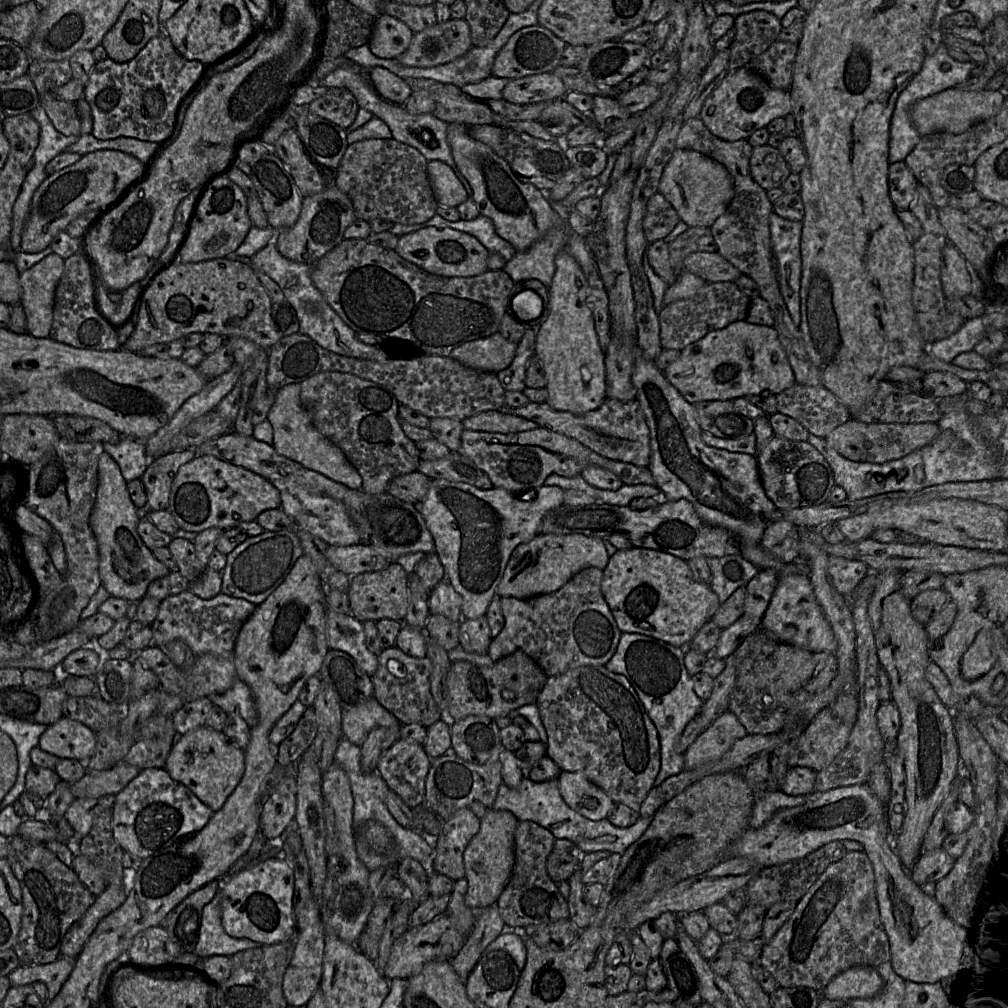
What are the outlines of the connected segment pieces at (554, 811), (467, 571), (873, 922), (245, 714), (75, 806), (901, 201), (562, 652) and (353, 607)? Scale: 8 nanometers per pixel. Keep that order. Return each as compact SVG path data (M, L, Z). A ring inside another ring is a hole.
M526 774L517 788L510 788L503 782L500 784L492 809L508 810L518 821L530 820L539 824L549 830L556 839L567 839L573 842L580 855L601 850L622 855L644 834L653 818L640 817L632 826L625 828L614 826L607 818L599 821L589 820L565 803L560 795L557 779L534 782Z
M433 479L426 497L418 504L434 540L434 552L445 569L445 578L462 598L462 619L476 619L486 614L514 549L539 535L545 515L564 504L564 490L559 486L532 488L520 498L516 494L501 487L481 490L463 482Z
M849 851L840 861L831 864L818 878L810 890L798 902L796 910L780 928L771 941L765 944L760 955L759 964L768 971L778 982L779 987L815 986L826 987L836 976L843 971L858 965L879 966L891 960L891 946L886 931L876 895L875 873L871 860L865 852Z
M238 676L233 685L223 693L209 695L213 705L222 708L226 714L240 715L252 728L257 723L257 709L249 686Z
M107 794L98 798L75 799L66 810L64 817L74 829L77 838L82 839L91 829L95 816L94 808L101 805L112 809L115 802L115 795Z
M905 161L889 165L888 188L897 211L908 211L914 203L918 182Z
M588 567L576 573L555 592L526 599L501 597L500 605L505 625L501 632L492 638L488 647L488 656L496 662L521 649L541 667L548 677L563 674L580 666L605 665L616 652L622 631L601 591L602 579L603 570Z
M396 562L374 572L354 575L349 579L349 613L361 622L391 619L404 622L409 606L409 574Z

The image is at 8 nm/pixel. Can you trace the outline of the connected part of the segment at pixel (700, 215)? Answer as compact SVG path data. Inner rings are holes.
M676 149L663 170L658 186L658 192L660 192L673 206L680 220L686 223L688 227L710 228L725 212L731 202L734 196L734 187L732 177L721 163L694 150Z

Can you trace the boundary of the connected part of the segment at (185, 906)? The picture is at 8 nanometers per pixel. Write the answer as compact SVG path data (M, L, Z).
M213 880L185 897L162 920L160 926L181 947L193 953L199 938L203 907L221 888L223 880Z

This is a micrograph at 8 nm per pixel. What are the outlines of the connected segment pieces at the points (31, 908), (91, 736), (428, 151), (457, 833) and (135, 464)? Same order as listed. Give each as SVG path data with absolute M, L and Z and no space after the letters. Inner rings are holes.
M14 835L9 838L6 859L22 891L20 930L13 946L19 963L32 966L54 962L60 957L61 943L67 930L84 915L97 896L42 842Z
M62 716L41 734L37 746L58 758L86 762L94 752L96 735L83 723Z
M337 68L322 80L316 83L311 83L310 85L320 85L327 88L342 87L348 89L354 95L359 108L366 109L371 112L374 117L381 119L388 125L393 139L416 148L428 160L428 162L432 160L440 160L449 165L466 189L468 199L472 199L472 189L468 181L458 170L452 157L450 146L447 142L447 122L435 117L433 113L419 115L409 114L403 106L391 103L380 97L374 87L369 85L361 74L345 68ZM429 131L434 140L429 138Z
M470 807L456 811L442 822L442 831L433 840L434 855L429 867L456 881L465 876L464 851L480 828L481 820Z
M121 435L119 443L103 445L104 452L110 454L117 462L127 482L140 479L150 463L155 460L148 458L144 441L133 437Z

